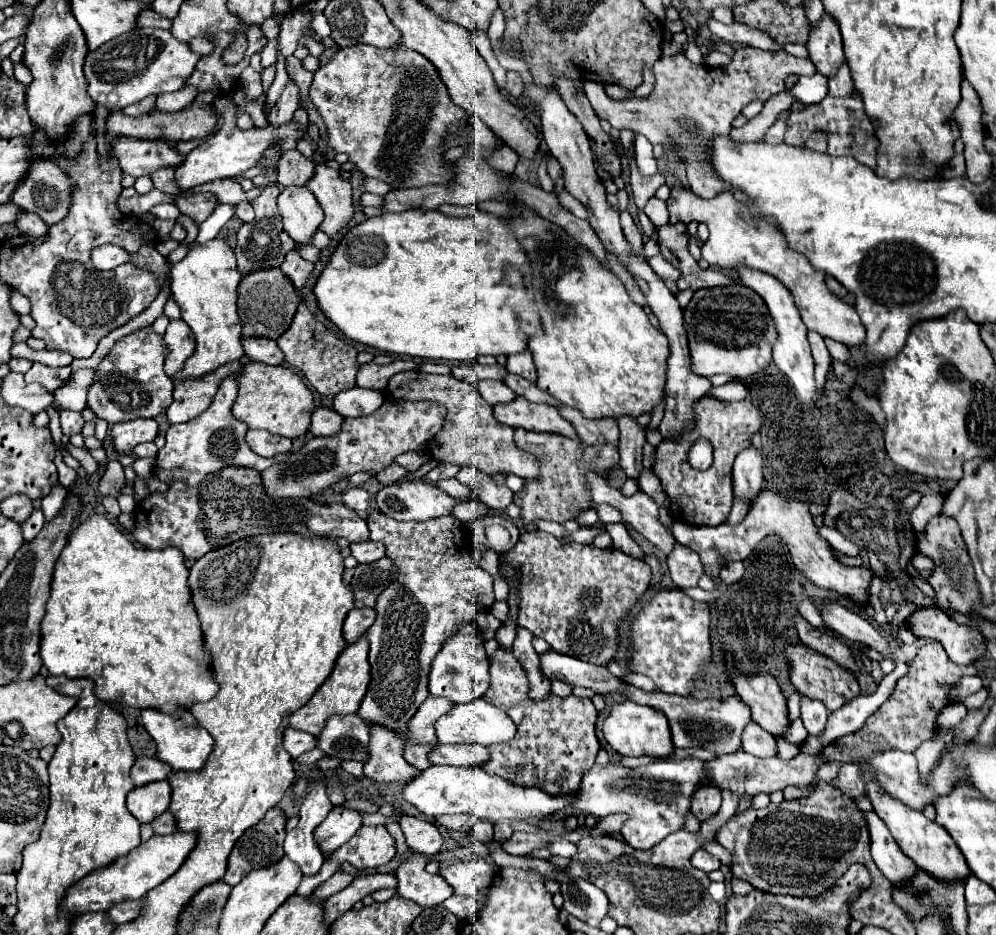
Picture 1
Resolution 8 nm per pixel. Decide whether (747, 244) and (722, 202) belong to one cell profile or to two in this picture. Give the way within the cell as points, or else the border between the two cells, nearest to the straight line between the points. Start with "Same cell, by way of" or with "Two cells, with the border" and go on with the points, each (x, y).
Same cell, by way of (731, 226)

